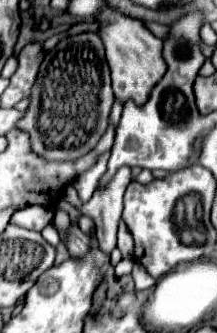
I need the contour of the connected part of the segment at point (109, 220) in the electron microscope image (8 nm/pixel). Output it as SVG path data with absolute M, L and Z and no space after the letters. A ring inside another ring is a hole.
M120 167L120 171L116 171L116 175L104 187L98 187L92 199L86 203L78 199L78 193L72 185L64 189L62 199L70 203L74 209L78 209L82 215L94 219L98 229L96 233L98 245L106 253L110 253L116 247L116 229L122 215L122 197L130 181L132 181L132 169Z

